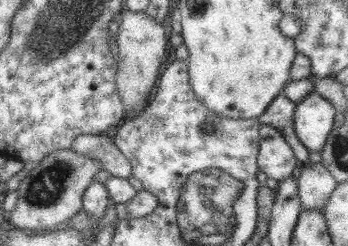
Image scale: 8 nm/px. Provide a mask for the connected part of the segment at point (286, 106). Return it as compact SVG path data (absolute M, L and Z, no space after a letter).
M280 92L275 96L275 99L270 102L267 109L256 119L259 124L267 124L275 128L284 137L284 140L290 145L300 165L310 163L308 161L309 150L295 135L292 122L294 109L295 103L288 100L288 98Z

